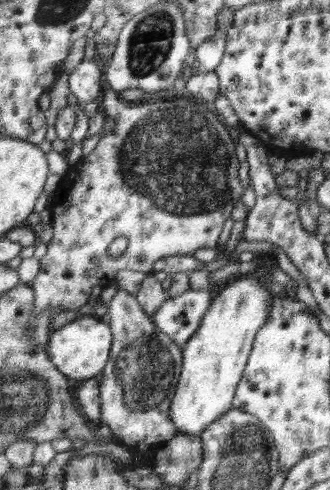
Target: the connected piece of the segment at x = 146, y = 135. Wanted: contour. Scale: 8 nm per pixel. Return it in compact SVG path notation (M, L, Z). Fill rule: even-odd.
M107 86L104 88L101 99L103 101L102 109L105 109L103 113L106 114L107 118L112 117L114 119L114 128L110 134L101 136L93 151L87 156L82 156L75 165L68 168L51 195L52 198L46 213L46 220L52 224L53 237L46 244L47 251L45 255L39 258L40 268L38 274L32 279L36 309L34 310L33 318L30 319L31 331L27 332L34 331L37 317L47 309L59 309L61 307L63 312L66 310L78 311L88 303L91 289L93 289L94 285L103 287L113 284L116 281L117 273L123 271L123 269L148 273L153 270L152 267L158 259L166 258L170 255L193 255L197 249L203 249L203 247L215 248L217 241L219 241L219 235L221 235L221 229L223 229L225 221L229 219L229 215L231 215L231 211L235 207L235 201L241 199L241 195L243 195L243 187L241 187L241 181L239 181L239 161L235 157L235 143L233 143L231 135L227 133L227 129L217 121L215 113L205 109L205 105L195 105L195 103L191 103L187 99L171 99L170 101L161 101L161 103L159 101L157 103L146 102L143 105L129 107L129 101L123 101ZM121 236L127 237L127 248L119 257L111 256L107 249L117 237Z

